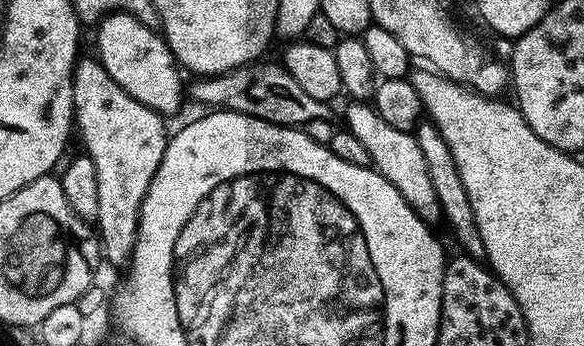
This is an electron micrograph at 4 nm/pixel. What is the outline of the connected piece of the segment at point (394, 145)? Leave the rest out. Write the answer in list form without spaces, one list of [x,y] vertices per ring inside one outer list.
[[[352,102],[344,112],[344,120],[347,131],[354,134],[354,138],[362,141],[362,146],[366,146],[366,151],[372,159],[372,167],[406,198],[410,210],[418,214],[427,224],[436,226],[441,223],[442,213],[438,194],[434,194],[434,182],[430,182],[430,170],[426,170],[426,158],[422,158],[422,149],[418,147],[415,135],[411,132],[394,130],[390,122],[386,122],[377,114],[375,107],[368,102]]]

